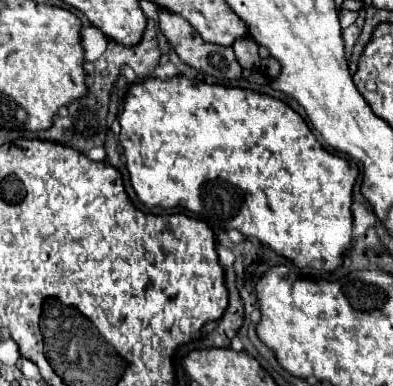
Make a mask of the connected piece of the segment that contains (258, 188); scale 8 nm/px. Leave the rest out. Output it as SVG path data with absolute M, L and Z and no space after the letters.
M149 76L149 78L143 78L143 82L129 86L129 90L125 94L123 112L119 116L119 124L121 124L119 144L123 146L123 154L127 158L127 170L131 176L131 186L137 192L137 198L145 206L161 206L161 208L181 206L181 208L187 208L187 210L195 212L197 216L201 216L201 220L205 220L211 228L239 230L247 238L257 238L259 242L263 242L265 246L275 250L279 256L289 258L297 268L317 268L317 270L333 272L341 264L345 252L351 248L353 216L351 216L349 206L351 206L353 184L357 178L357 164L353 160L329 154L317 142L317 138L313 136L313 132L309 130L305 120L295 110L291 110L285 102L275 100L267 94L253 92L253 90L227 88L227 86L219 86L219 84L205 84L199 80L189 80L185 76L173 76L167 80L157 78L157 76Z

